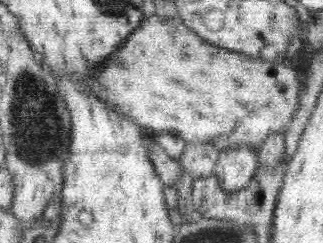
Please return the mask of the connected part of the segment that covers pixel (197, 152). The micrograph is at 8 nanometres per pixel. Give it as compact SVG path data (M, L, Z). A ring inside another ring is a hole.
M191 143L185 147L180 158L184 172L193 179L215 174L219 152L213 145Z

